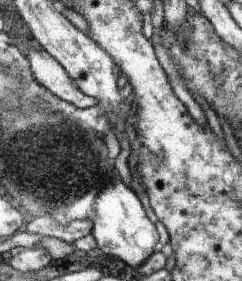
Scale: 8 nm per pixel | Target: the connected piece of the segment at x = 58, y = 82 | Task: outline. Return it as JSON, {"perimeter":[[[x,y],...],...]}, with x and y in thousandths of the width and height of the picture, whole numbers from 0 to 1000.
{"perimeter":[[[136,139],[116,164],[99,167],[99,189],[124,210],[153,288],[231,342],[302,363],[302,374],[335,388],[413,367],[397,345],[364,342],[331,320],[269,238],[165,157],[165,146]]]}

